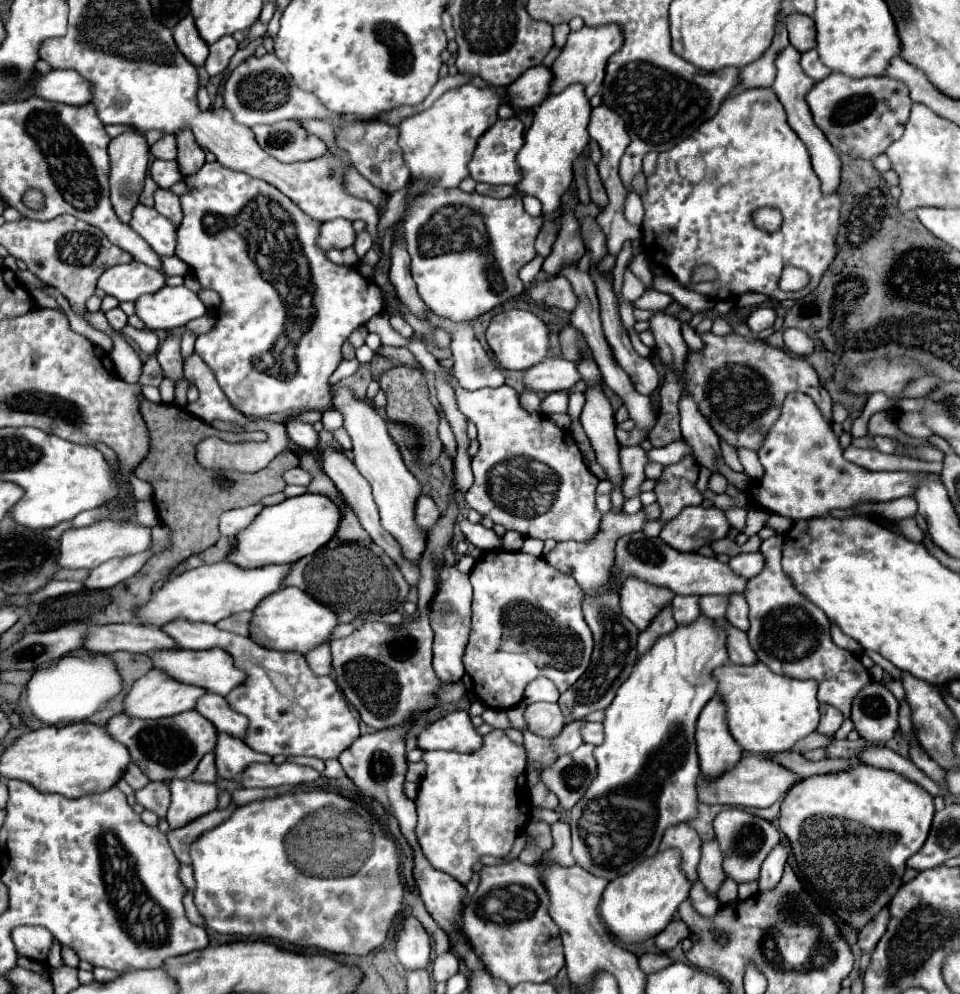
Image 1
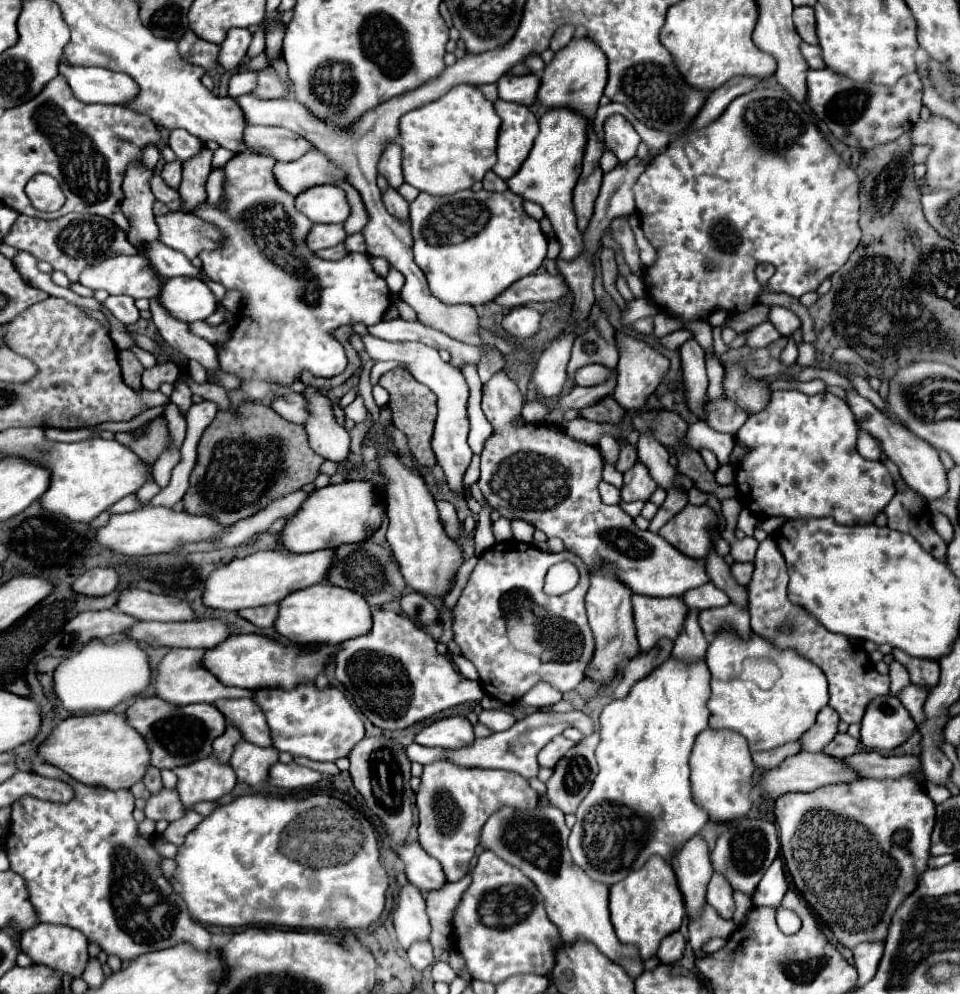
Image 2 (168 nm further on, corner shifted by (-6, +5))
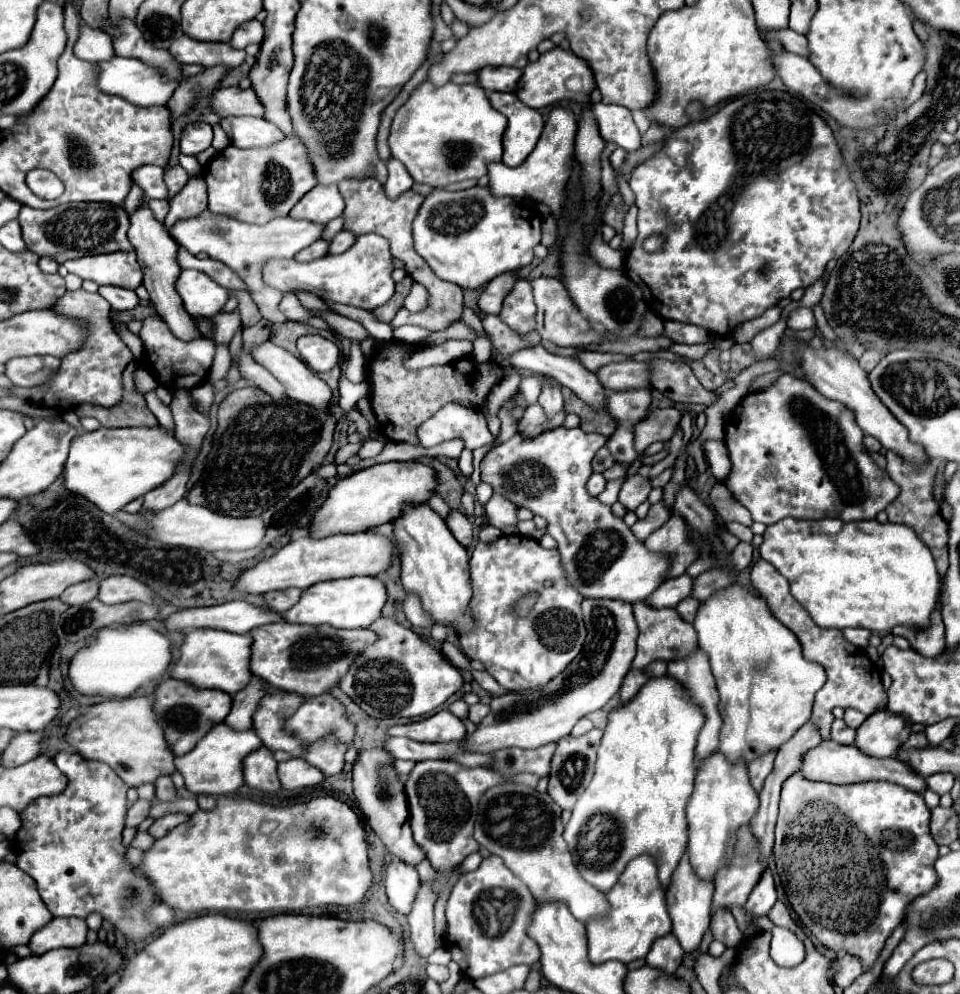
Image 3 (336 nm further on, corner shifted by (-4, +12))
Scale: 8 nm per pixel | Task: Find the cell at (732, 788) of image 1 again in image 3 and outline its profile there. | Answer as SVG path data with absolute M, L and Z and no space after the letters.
M823 741L819 747L811 749L803 757L801 773L811 781L825 781L825 783L837 783L837 785L849 785L849 783L861 783L861 781L889 781L889 783L901 783L901 787L907 787L909 791L921 793L927 789L925 779L921 775L913 775L905 763L901 763L897 757L877 759L869 757L863 751L859 751L855 745L839 745L833 741Z

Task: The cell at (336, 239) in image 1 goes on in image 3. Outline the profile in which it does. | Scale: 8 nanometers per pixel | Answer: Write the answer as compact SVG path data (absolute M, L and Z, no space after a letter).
M203 211L199 217L179 221L171 231L171 237L183 245L189 253L207 253L209 257L223 261L233 271L239 273L239 277L251 287L251 297L261 309L261 315L273 323L285 323L289 321L283 313L279 313L277 305L283 297L283 293L275 291L267 283L263 283L263 265L273 259L291 259L295 253L299 253L303 247L309 247L313 241L321 239L323 225L309 223L309 221L293 221L291 217L277 217L269 221L267 225L249 225L235 221L231 217L213 215L211 211Z

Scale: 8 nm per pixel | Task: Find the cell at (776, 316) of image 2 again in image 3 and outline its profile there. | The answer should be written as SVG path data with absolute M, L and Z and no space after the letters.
M797 307L791 311L789 321L787 321L791 331L801 331L801 329L815 329L815 315L811 307Z

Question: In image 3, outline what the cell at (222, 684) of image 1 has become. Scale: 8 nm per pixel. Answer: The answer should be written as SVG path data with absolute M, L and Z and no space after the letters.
M287 621L257 627L251 631L251 637L251 673L275 689L293 691L303 697L317 697L337 687L345 671L349 671L349 663L361 655L363 647L377 641L377 633L371 629L335 629L329 625L293 625Z

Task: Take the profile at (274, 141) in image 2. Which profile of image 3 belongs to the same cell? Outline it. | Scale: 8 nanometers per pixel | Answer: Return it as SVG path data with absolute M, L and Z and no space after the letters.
M229 117L227 133L235 147L265 147L285 139L285 135L269 121L261 117Z

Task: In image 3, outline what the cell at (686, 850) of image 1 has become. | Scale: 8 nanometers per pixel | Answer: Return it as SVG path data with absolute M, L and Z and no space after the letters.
M687 855L681 859L679 867L673 873L673 883L667 889L667 911L673 923L671 933L677 937L677 941L681 943L683 951L689 955L693 951L699 949L703 935L709 929L711 923L711 897L713 897L713 883L711 881L701 881L697 879L697 875L693 873L693 867L687 861Z

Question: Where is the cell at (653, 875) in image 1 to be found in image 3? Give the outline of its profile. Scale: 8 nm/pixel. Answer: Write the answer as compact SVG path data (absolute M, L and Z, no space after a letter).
M651 855L635 857L619 877L617 885L605 893L605 897L609 901L609 913L603 919L591 919L585 923L589 961L593 965L611 959L627 965L635 959L645 959L653 941L671 931L669 913L665 907L665 889L657 879L657 865Z

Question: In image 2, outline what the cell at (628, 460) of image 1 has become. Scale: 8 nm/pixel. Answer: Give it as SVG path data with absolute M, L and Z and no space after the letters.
M637 460L631 470L625 474L625 484L621 488L621 498L623 502L633 502L633 500L649 500L651 492L655 490L655 480L651 474L647 474L647 468Z

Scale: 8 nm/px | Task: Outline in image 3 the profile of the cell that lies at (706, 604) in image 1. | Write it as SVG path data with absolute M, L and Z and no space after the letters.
M689 575L667 579L661 583L661 587L657 587L657 591L653 591L653 595L645 599L645 603L649 603L649 607L653 609L675 607L681 599L685 599L691 593L691 587L693 587L693 579Z

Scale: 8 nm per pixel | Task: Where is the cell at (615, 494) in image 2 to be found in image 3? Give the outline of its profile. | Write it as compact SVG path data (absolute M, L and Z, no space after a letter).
M593 473L591 477L589 477L589 481L587 481L587 491L589 491L589 495L599 495L601 491L605 489L605 479L603 479L603 475L597 475L597 473Z

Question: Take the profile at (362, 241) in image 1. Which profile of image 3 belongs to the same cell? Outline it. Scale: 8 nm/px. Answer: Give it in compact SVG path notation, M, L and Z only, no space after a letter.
M341 231L341 233L337 233L337 235L333 237L333 241L331 241L331 245L329 245L329 255L343 253L343 251L347 251L353 243L355 243L353 233L349 233L349 231Z

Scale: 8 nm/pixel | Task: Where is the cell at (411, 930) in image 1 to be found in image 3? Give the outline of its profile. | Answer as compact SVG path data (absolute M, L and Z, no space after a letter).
M393 857L393 861L385 867L385 887L389 903L403 915L411 911L419 883L421 881L417 869L397 857Z

